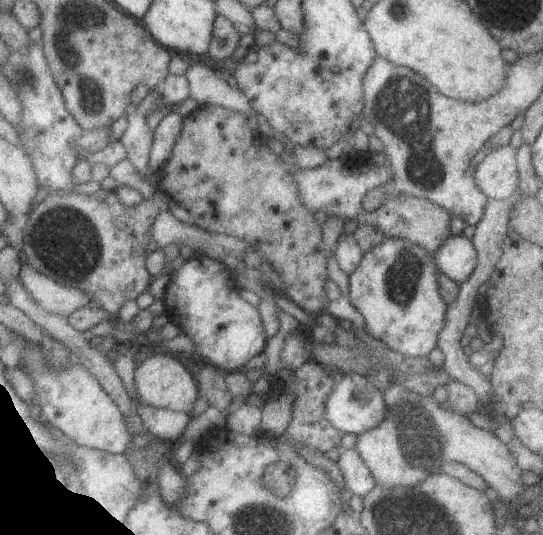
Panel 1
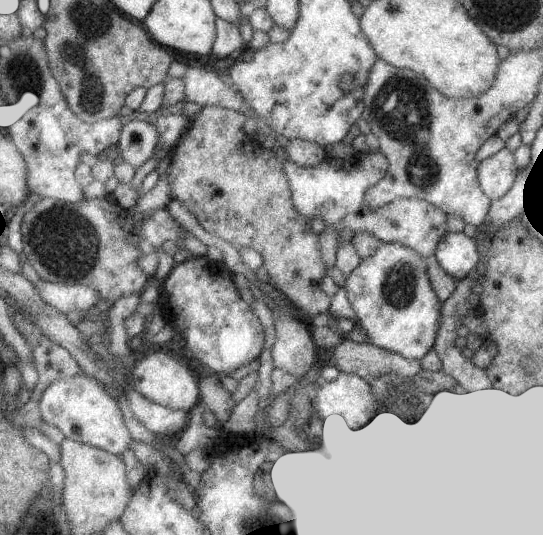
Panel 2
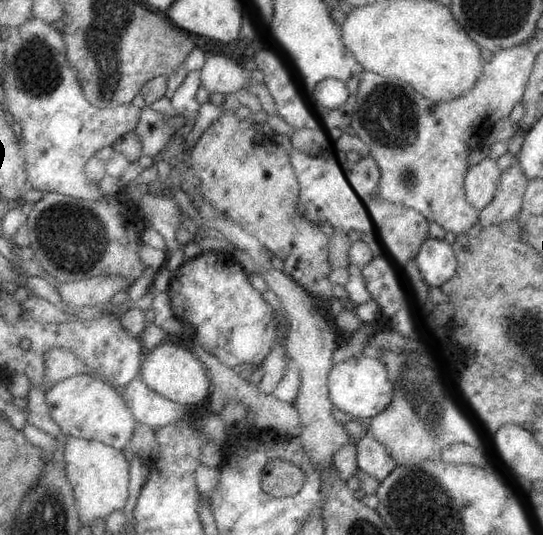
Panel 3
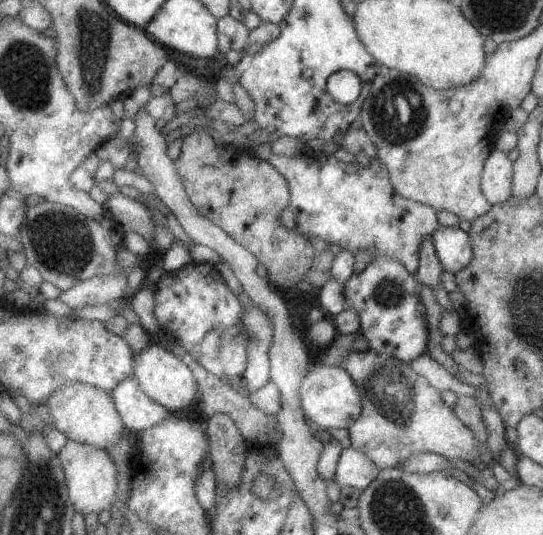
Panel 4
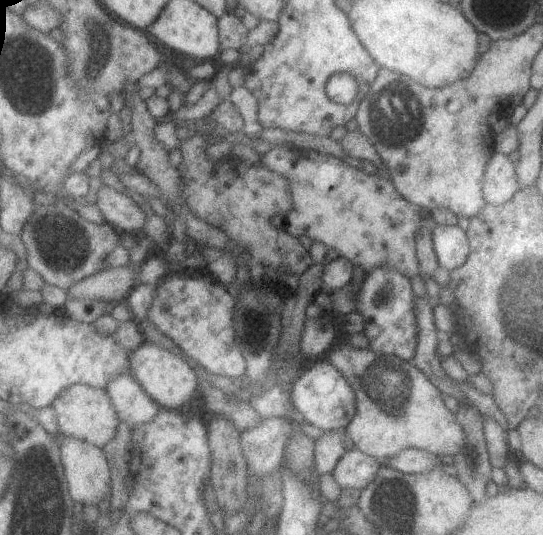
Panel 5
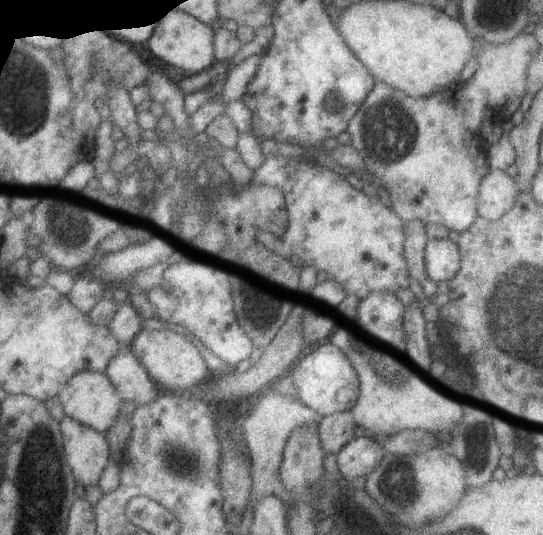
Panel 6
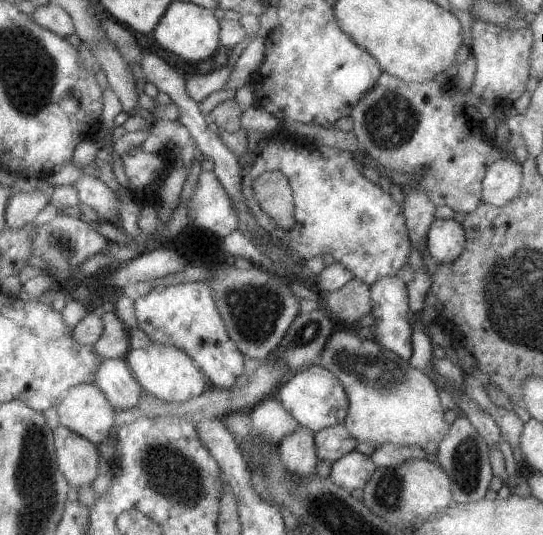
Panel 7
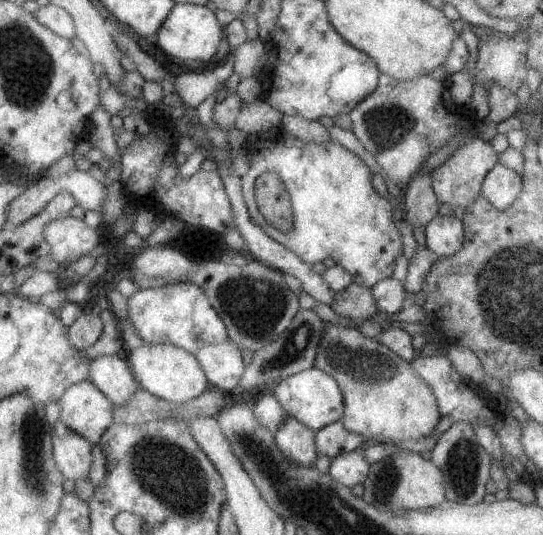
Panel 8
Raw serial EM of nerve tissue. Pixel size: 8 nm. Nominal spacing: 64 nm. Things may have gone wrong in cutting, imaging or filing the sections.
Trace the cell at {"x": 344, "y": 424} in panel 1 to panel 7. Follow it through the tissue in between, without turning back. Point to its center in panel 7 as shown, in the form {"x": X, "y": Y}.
{"x": 317, "y": 399}

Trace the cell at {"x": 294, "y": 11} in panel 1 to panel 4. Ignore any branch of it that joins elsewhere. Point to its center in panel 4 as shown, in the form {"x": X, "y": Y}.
{"x": 272, "y": 0}

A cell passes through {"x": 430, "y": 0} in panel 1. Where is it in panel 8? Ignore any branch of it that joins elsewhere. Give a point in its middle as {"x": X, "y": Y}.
{"x": 407, "y": 38}

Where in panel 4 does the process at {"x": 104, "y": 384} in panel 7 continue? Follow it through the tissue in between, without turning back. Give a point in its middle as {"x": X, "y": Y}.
{"x": 140, "y": 411}

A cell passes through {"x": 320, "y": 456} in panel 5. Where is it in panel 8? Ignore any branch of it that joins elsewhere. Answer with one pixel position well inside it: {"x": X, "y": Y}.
{"x": 335, "y": 441}

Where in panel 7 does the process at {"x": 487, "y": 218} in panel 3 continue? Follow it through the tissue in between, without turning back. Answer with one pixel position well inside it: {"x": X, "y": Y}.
{"x": 531, "y": 126}

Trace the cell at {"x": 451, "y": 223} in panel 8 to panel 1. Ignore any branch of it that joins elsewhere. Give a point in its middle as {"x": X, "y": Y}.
{"x": 456, "y": 257}

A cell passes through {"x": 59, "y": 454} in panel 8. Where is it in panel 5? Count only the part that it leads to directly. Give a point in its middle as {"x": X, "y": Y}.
{"x": 88, "y": 470}

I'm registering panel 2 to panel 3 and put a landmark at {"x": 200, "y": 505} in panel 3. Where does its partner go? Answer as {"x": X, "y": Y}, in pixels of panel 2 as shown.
{"x": 193, "y": 509}

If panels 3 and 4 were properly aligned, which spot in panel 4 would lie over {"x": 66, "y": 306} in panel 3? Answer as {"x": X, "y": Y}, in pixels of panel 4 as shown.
{"x": 59, "y": 310}

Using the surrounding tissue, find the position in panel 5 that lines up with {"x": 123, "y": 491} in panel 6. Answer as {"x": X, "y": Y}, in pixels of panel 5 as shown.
{"x": 119, "y": 502}

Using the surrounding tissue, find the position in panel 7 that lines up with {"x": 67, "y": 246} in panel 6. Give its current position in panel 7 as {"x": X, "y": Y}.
{"x": 60, "y": 263}

